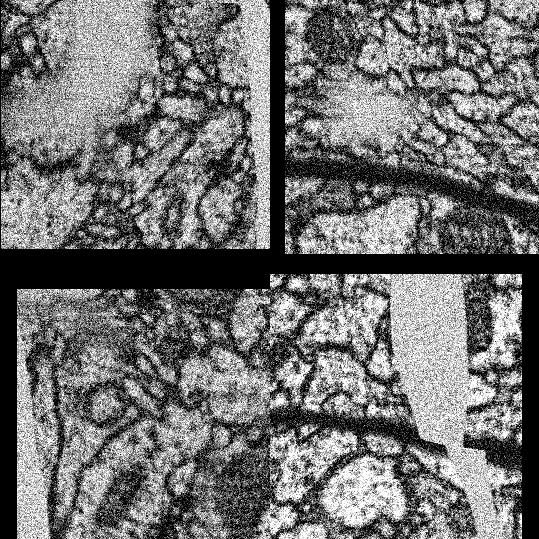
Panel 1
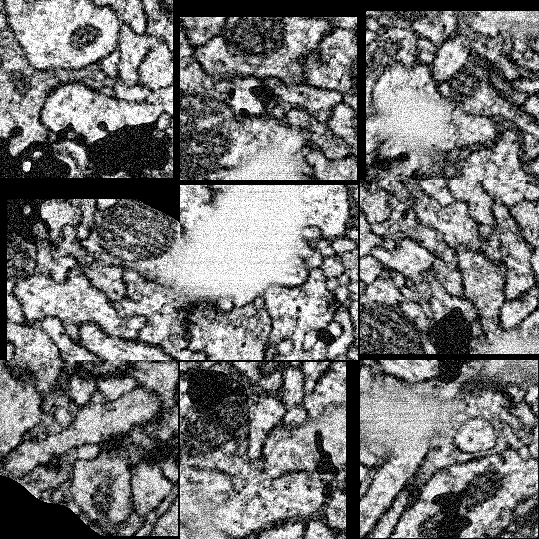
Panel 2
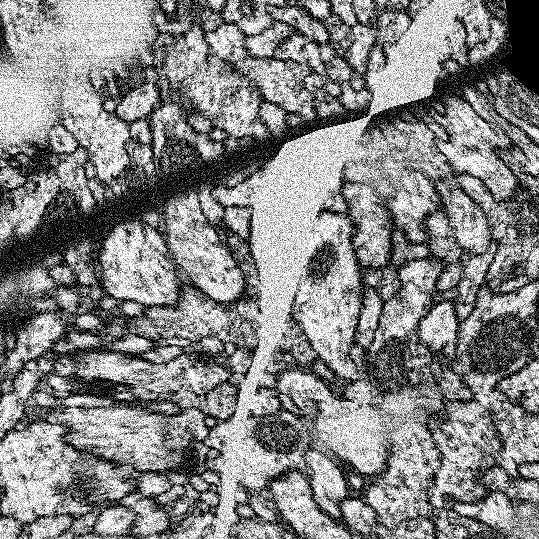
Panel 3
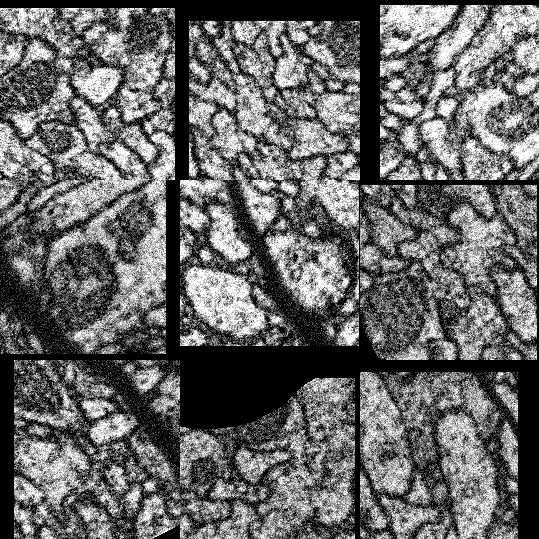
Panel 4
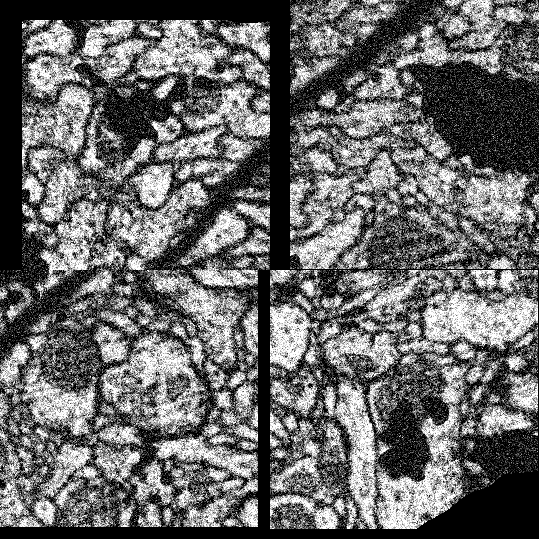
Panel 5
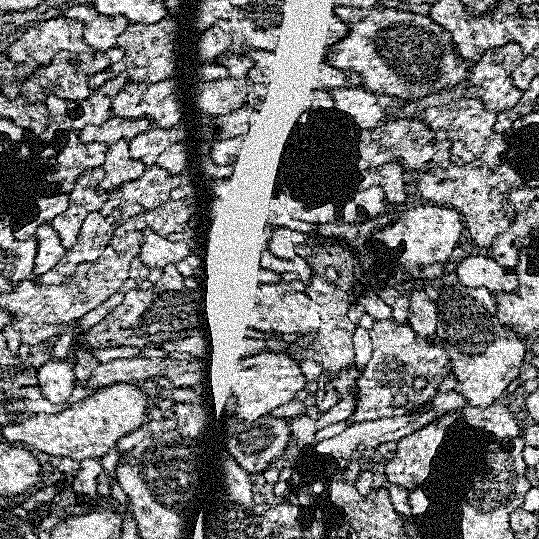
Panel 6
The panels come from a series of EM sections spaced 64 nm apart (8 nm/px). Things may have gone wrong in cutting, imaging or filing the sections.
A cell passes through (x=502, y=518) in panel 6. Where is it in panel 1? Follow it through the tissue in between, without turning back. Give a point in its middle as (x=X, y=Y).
(x=35, y=216)

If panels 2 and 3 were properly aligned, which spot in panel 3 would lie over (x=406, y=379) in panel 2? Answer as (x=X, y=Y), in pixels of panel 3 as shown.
(x=103, y=262)

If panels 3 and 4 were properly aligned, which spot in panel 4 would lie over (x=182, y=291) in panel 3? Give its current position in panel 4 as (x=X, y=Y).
(x=494, y=425)

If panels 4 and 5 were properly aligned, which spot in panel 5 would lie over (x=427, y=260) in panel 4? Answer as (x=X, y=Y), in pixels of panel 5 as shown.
(x=294, y=32)

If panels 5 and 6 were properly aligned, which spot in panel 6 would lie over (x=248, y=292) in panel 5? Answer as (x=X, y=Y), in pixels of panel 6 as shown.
(x=284, y=336)

